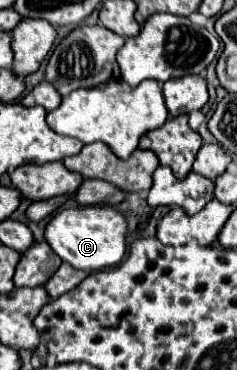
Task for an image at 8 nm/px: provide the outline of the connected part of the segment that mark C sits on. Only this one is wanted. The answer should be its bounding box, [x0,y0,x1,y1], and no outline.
[45,205,127,271]

